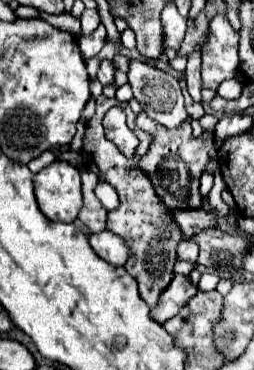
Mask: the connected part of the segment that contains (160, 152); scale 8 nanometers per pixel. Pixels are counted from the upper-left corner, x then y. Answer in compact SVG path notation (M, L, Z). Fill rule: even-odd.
M142 111L136 115L136 125L152 137L150 149L148 149L146 155L140 157L138 167L152 181L156 195L160 197L160 201L166 207L190 209L190 207L202 205L202 197L200 197L200 191L198 191L200 175L204 173L204 165L210 159L208 151L212 149L215 141L214 135L211 133L214 133L218 121L219 119L213 115L204 115L204 129L210 131L210 133L204 133L201 137L192 137L190 121L184 121L184 125L180 125L176 129L168 129L164 125L158 125L150 117L146 117L146 113L142 113Z

